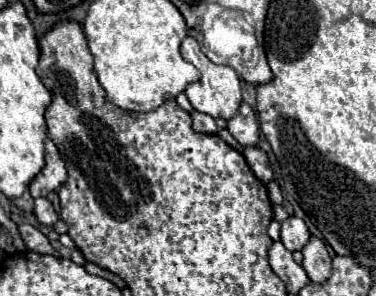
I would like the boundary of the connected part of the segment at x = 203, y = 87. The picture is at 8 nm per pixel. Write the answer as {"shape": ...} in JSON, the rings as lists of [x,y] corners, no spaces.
{"shape":[[[187,35],[187,37],[183,39],[183,43],[181,43],[181,55],[183,55],[185,61],[193,63],[193,65],[199,69],[199,73],[201,73],[201,79],[195,81],[195,83],[191,83],[191,85],[185,89],[185,93],[187,93],[187,97],[189,97],[189,101],[191,101],[191,105],[193,105],[197,111],[207,113],[207,115],[211,115],[211,117],[215,117],[215,119],[217,119],[217,117],[231,119],[231,117],[237,113],[239,103],[241,103],[241,81],[239,81],[239,75],[235,73],[235,69],[231,69],[231,67],[227,67],[227,65],[215,65],[215,63],[211,63],[211,61],[203,55],[203,51],[199,49],[199,43],[197,43],[191,35]]]}

